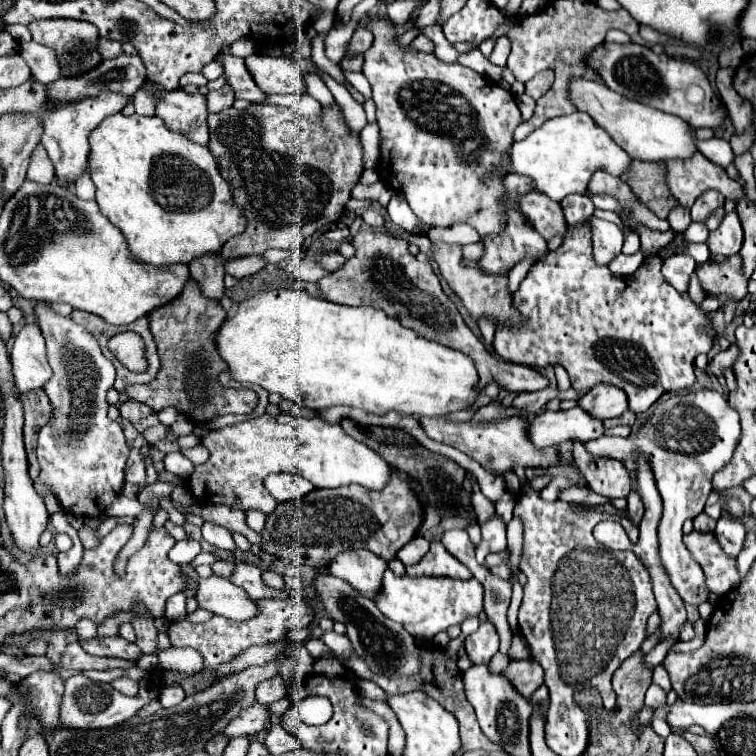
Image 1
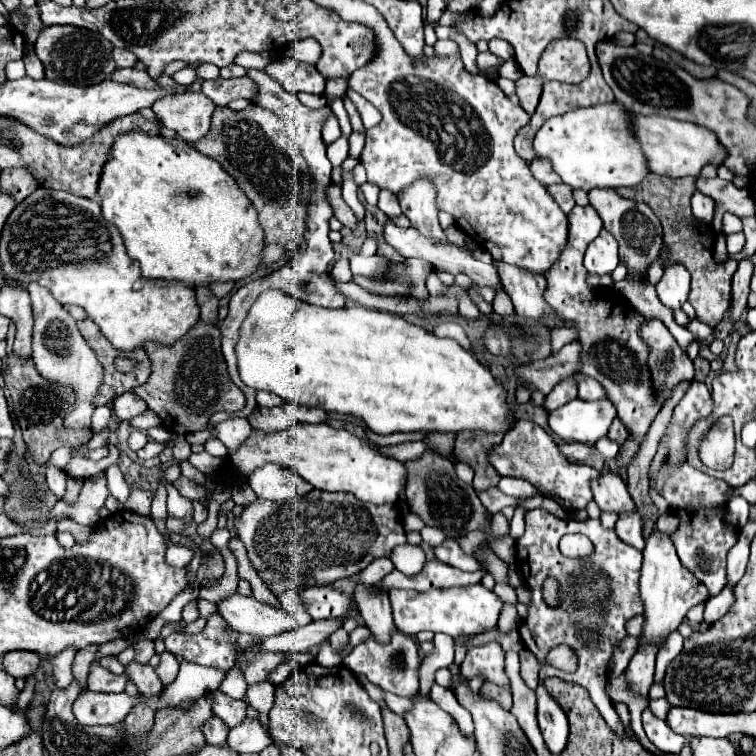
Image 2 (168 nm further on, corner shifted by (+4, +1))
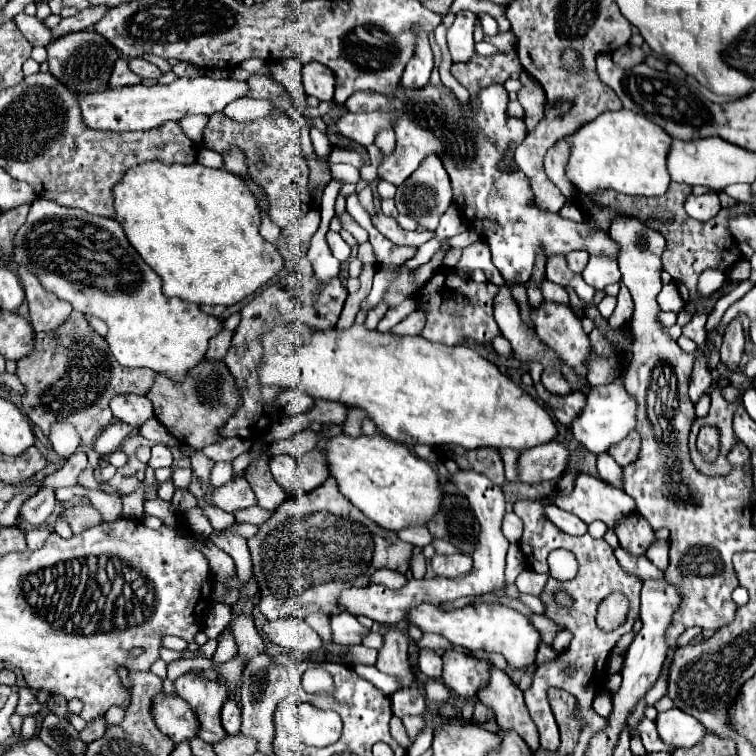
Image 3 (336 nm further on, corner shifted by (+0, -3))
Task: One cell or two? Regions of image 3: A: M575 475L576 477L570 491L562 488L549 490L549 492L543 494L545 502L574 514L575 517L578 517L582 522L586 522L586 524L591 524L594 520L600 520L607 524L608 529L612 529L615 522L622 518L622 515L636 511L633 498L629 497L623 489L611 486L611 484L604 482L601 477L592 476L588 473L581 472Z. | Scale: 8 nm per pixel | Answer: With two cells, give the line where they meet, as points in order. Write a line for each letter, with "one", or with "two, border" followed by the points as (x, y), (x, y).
A: one

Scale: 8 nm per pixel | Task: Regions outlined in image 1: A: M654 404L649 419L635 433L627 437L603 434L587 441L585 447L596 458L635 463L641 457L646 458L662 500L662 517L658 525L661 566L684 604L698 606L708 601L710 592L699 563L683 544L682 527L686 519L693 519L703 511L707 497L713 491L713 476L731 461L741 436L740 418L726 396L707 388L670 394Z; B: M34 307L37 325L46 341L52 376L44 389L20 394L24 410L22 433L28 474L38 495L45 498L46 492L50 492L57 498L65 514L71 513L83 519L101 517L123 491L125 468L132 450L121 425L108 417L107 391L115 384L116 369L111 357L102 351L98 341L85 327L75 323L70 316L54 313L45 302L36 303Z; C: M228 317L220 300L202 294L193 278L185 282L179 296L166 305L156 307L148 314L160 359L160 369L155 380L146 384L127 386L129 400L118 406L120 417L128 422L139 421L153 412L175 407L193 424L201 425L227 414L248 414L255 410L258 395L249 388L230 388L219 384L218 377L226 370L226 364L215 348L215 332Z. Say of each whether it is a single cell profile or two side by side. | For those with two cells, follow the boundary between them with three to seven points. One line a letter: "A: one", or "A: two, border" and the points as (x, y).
A: one
B: two, border (44, 389), (51, 405), (51, 413), (37, 433), (35, 455), (39, 469), (33, 480)
C: two, border (129, 398), (141, 400), (154, 411)

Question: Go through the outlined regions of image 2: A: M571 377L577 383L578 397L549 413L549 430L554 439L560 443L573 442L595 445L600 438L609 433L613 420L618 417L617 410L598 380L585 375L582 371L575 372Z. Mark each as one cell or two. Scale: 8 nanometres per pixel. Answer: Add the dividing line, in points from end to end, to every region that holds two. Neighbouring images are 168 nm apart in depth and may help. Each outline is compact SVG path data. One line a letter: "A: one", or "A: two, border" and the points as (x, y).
A: two, border (578, 396), (584, 400), (599, 400), (606, 397)

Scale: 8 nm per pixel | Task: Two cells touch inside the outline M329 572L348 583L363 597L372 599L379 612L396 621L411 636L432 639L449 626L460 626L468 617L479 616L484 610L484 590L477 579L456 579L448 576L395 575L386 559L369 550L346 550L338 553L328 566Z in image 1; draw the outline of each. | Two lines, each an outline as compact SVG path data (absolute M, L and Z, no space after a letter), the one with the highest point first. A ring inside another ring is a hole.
M369 550L343 551L328 566L333 576L347 581L368 599L373 599L378 594L387 568L387 560Z
M387 568L382 577L382 586L372 599L379 612L387 619L396 621L411 636L432 639L449 626L460 626L468 617L479 616L484 610L484 590L477 579L456 579L448 576L423 575L412 577L403 573L395 575Z

